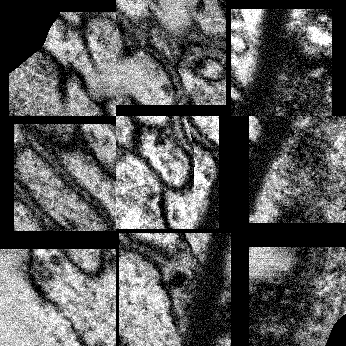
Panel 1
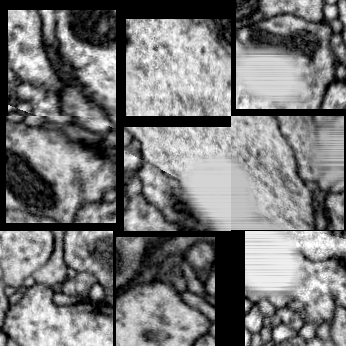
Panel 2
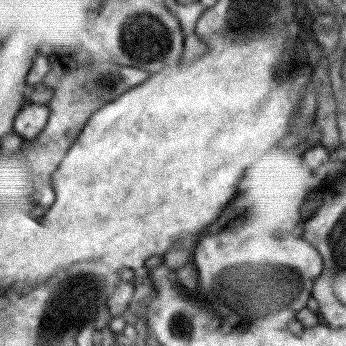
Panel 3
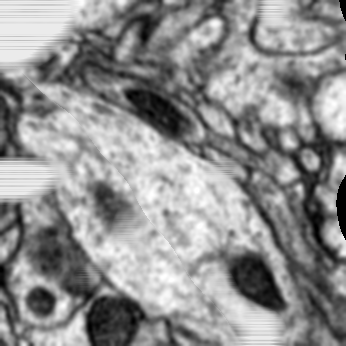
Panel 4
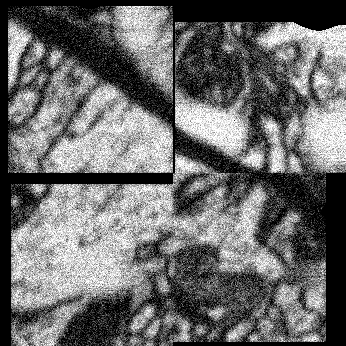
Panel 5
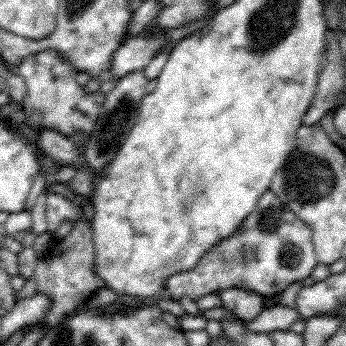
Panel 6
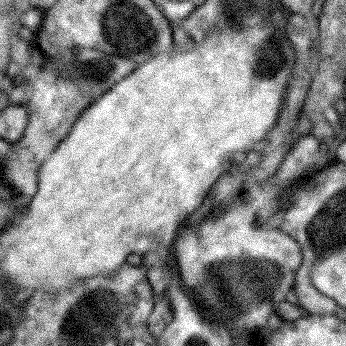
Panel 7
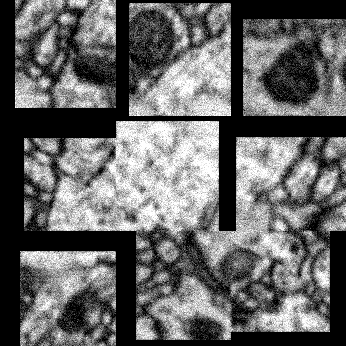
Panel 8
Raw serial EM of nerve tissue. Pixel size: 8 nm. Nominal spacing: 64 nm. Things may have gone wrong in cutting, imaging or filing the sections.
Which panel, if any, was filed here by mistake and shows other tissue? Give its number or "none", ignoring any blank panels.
1

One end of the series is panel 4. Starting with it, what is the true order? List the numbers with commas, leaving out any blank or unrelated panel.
4, 6, 2, 8, 7, 3, 5

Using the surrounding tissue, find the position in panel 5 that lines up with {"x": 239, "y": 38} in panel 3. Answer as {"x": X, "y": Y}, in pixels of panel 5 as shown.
{"x": 194, "y": 86}

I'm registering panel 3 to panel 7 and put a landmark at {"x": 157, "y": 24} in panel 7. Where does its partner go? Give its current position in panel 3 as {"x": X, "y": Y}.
{"x": 171, "y": 30}

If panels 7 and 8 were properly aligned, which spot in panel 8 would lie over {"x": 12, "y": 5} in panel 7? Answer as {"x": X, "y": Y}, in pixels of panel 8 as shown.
{"x": 50, "y": 6}

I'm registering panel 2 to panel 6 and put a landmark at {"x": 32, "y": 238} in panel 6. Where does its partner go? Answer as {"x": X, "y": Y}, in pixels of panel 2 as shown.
{"x": 274, "y": 303}

